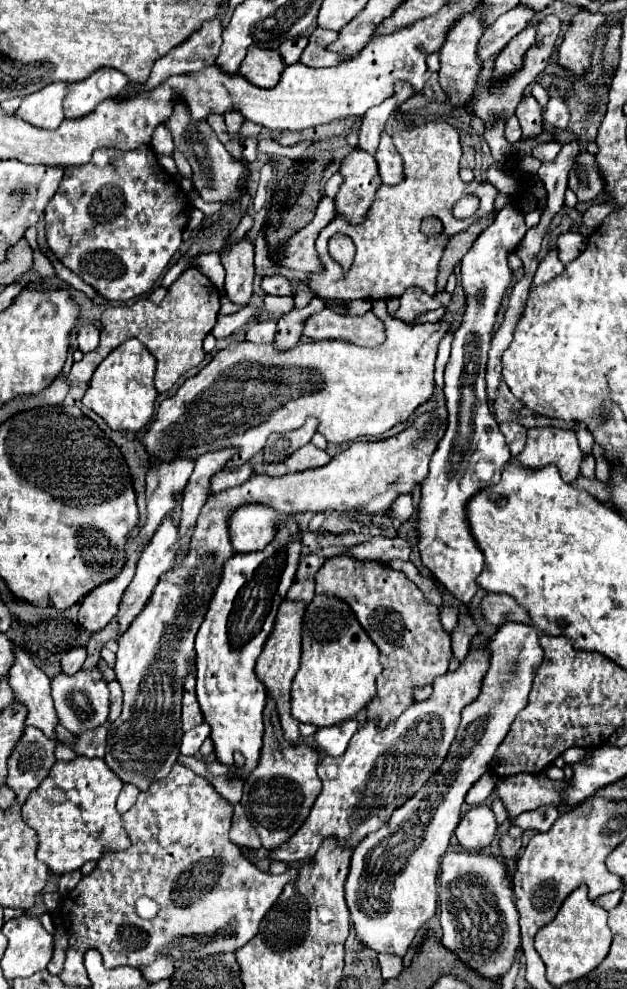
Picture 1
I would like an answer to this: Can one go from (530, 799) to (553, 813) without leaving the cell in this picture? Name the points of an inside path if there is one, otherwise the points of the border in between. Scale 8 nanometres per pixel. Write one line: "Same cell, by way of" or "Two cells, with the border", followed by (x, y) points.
Two cells, with the border (513, 821), (521, 813), (535, 810), (542, 806), (553, 806), (561, 811)

